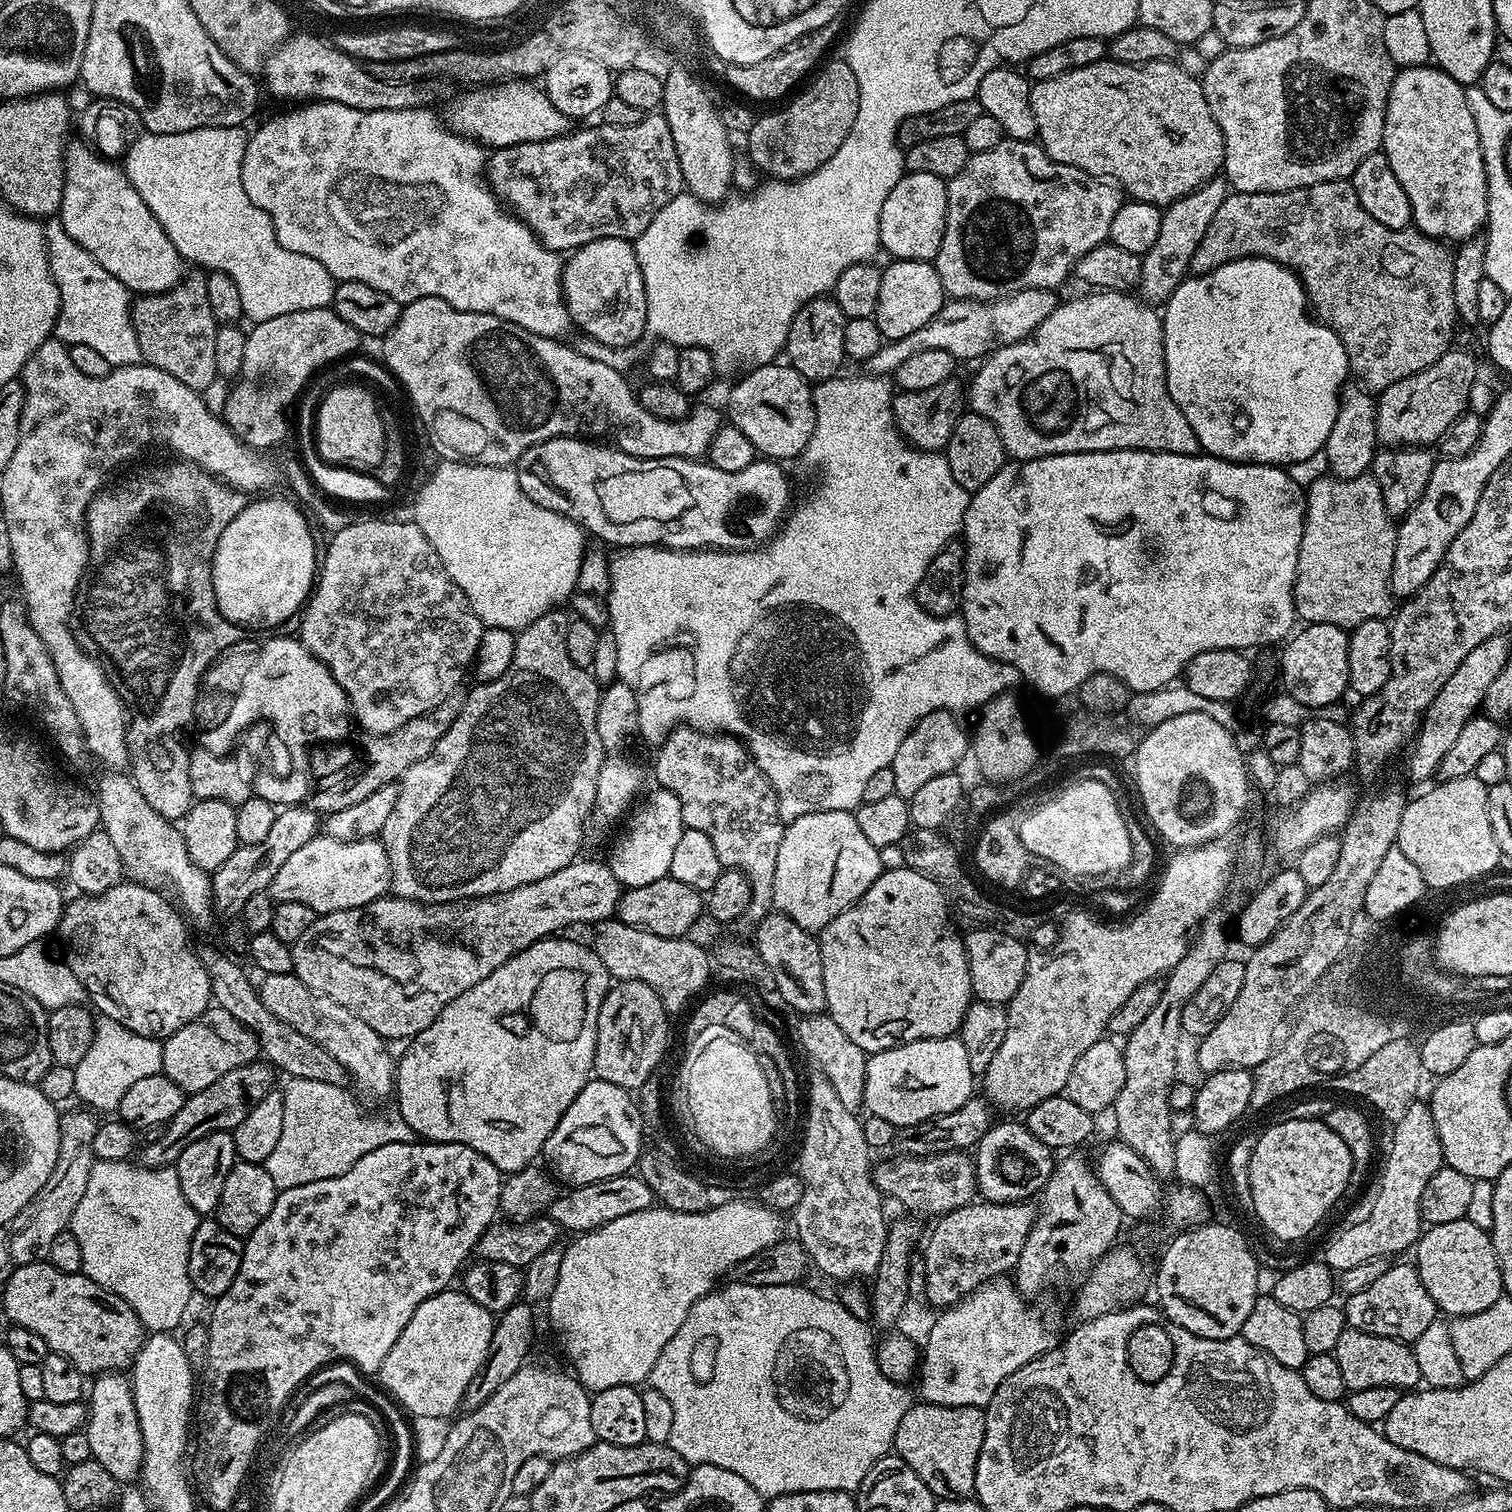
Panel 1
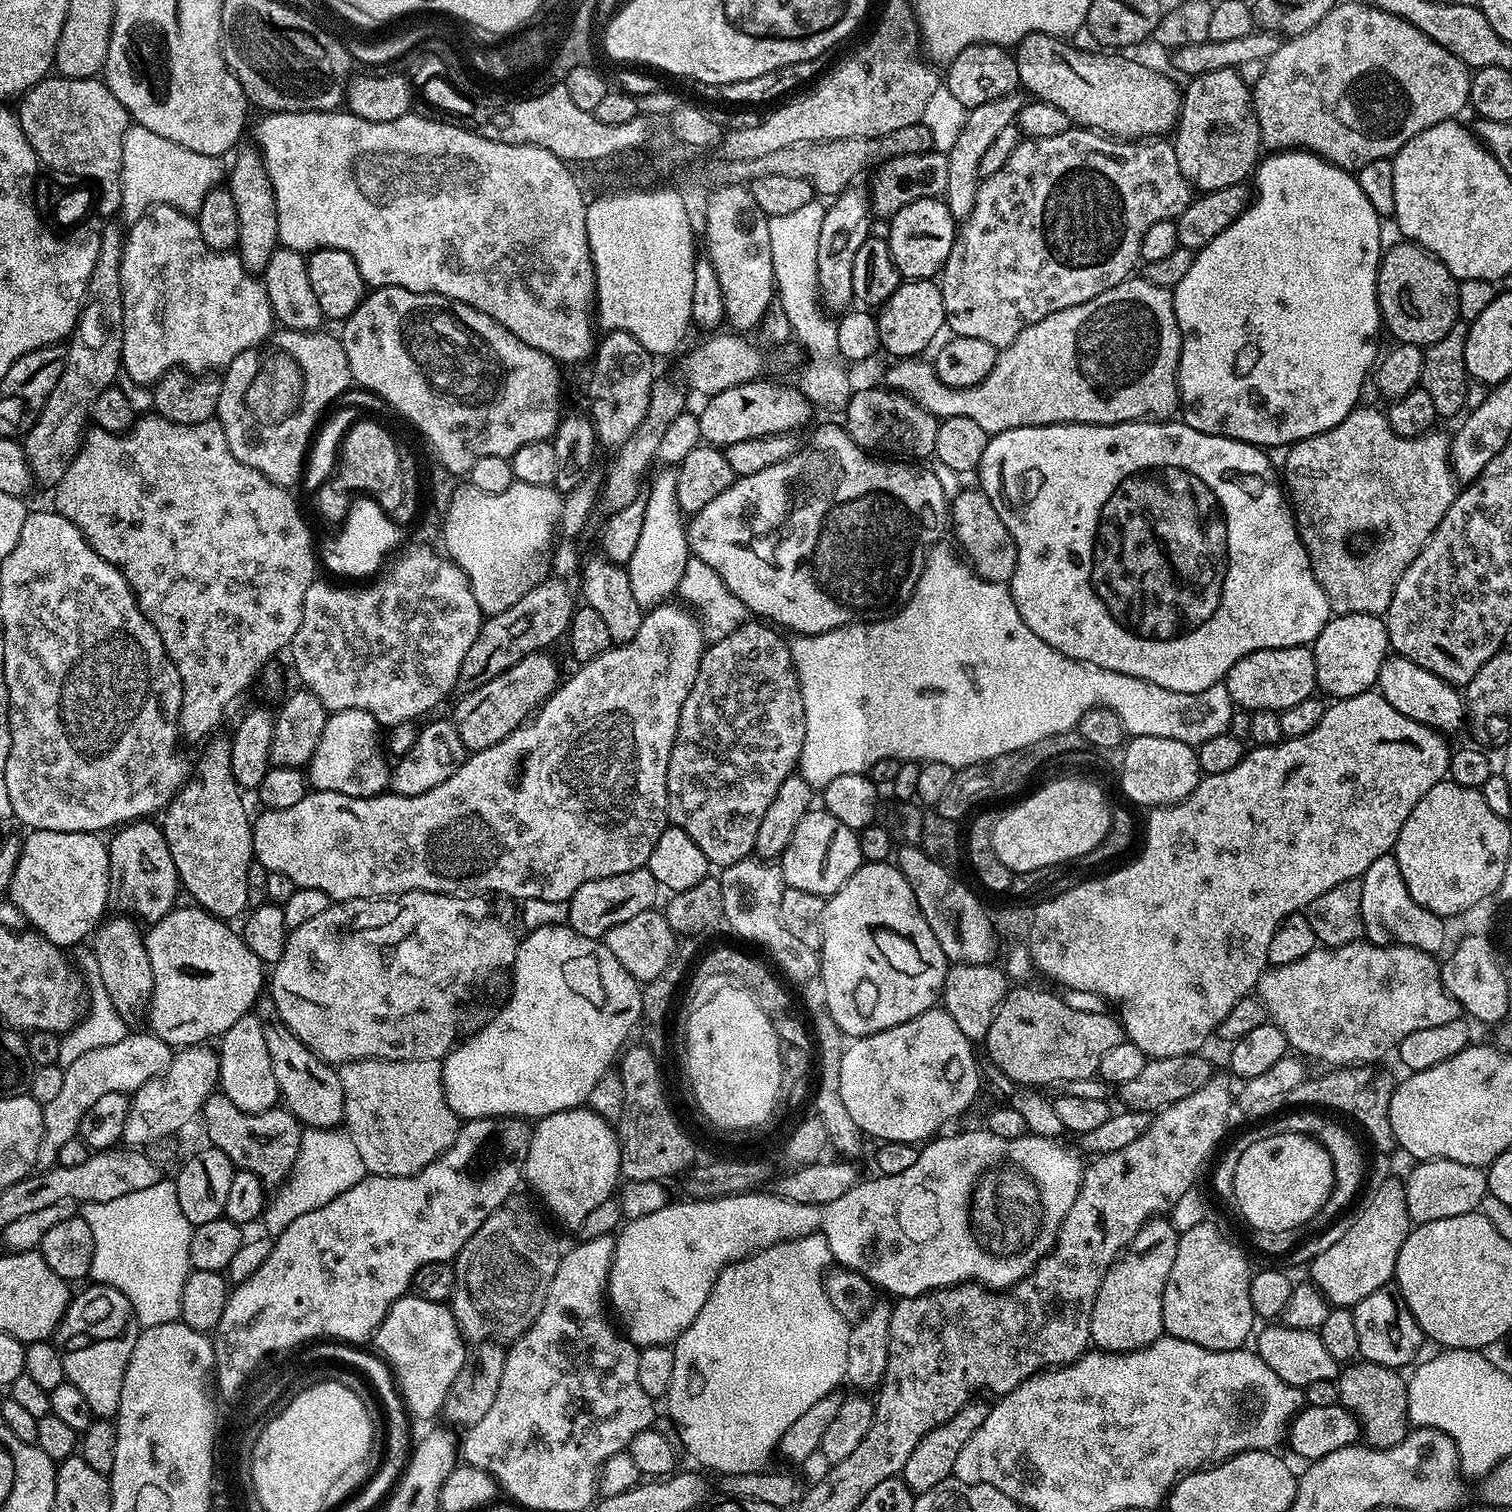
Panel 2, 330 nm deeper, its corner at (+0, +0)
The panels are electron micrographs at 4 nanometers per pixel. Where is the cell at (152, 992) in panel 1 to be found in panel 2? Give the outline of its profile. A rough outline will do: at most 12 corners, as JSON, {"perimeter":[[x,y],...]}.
{"perimeter":[[173,907],[143,933],[151,1035],[200,1046],[266,986],[243,935]]}

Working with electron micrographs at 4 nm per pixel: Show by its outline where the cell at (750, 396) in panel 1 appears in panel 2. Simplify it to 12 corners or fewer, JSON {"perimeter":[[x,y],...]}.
{"perimeter":[[751,380],[698,412],[708,446],[792,434],[814,412],[796,386]]}

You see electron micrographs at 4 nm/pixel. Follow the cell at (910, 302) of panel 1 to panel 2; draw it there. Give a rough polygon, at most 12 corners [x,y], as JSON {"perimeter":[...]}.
{"perimeter":[[904,280],[875,317],[892,358],[919,357],[946,328],[939,283]]}

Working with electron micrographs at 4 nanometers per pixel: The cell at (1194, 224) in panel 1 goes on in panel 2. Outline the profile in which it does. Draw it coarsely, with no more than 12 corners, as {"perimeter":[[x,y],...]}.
{"perimeter":[[1235,68],[1187,81],[1174,129],[1197,193],[1244,184],[1262,156]]}

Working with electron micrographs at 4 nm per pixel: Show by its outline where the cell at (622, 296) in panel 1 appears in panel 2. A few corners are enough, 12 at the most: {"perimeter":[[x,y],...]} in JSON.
{"perimeter":[[605,331],[590,360],[590,419],[620,449],[646,418],[652,353]]}

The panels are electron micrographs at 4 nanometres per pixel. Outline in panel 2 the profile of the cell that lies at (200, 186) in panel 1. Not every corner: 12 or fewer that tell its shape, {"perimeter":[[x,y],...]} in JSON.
{"perimeter":[[133,123],[122,142],[122,216],[199,212],[221,161]]}

